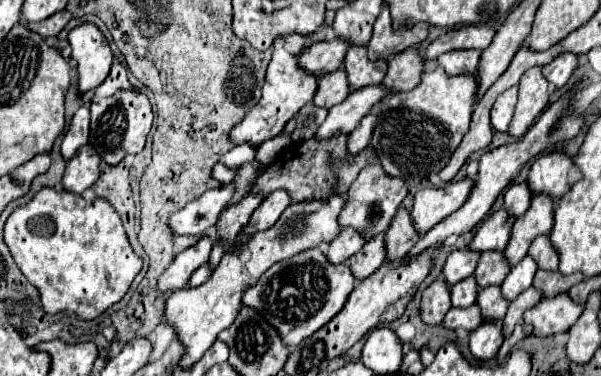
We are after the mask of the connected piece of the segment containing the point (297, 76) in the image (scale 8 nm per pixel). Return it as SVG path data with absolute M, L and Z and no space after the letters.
M278 37L274 41L274 55L272 55L272 61L270 61L268 71L266 71L266 81L264 81L264 87L262 87L262 99L260 99L260 103L252 111L248 111L244 121L240 121L238 127L232 129L232 141L236 145L250 143L250 145L258 147L262 141L276 137L284 129L284 125L292 117L296 117L298 111L306 103L312 103L312 99L316 95L318 77L314 73L304 71L298 65L298 57L300 55L294 55L294 53L286 51L284 45L286 45L284 37Z

